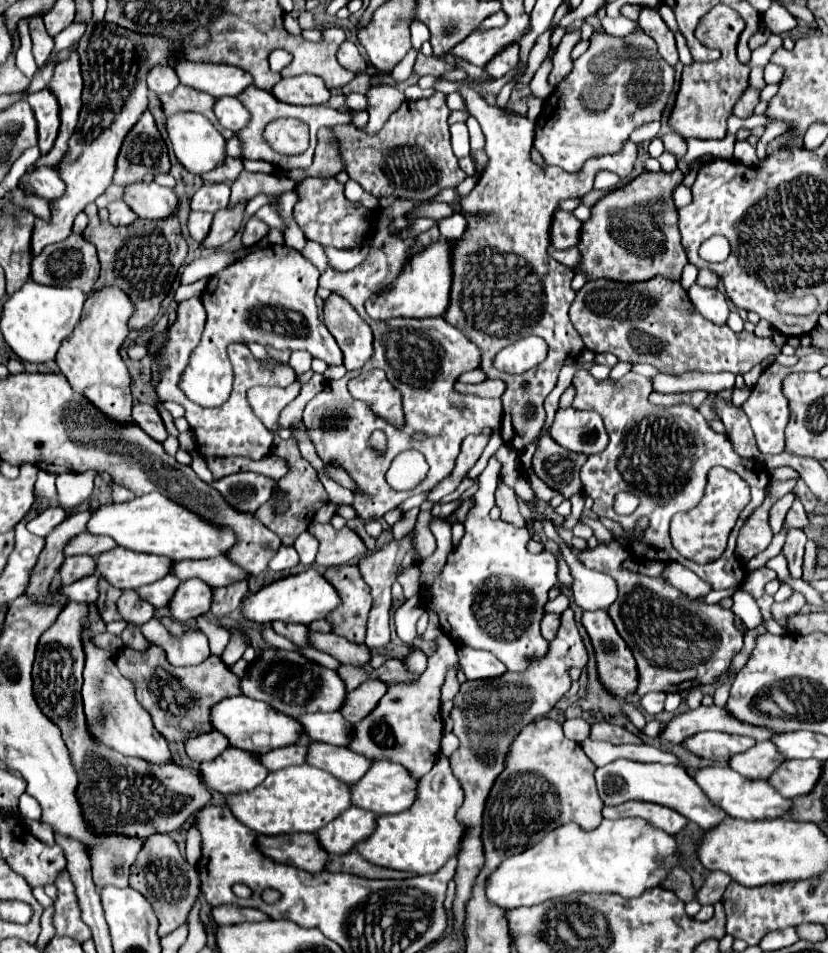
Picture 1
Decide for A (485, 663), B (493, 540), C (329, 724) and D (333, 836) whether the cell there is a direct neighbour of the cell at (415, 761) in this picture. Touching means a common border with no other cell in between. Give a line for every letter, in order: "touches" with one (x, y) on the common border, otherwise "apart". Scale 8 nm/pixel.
A: touches (457, 657)
B: touches (451, 639)
C: touches (350, 735)
D: apart

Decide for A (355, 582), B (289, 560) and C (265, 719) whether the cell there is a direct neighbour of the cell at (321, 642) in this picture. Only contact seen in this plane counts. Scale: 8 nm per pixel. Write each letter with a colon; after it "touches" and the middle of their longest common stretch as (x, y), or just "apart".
A: touches (346, 638)
B: apart
C: apart

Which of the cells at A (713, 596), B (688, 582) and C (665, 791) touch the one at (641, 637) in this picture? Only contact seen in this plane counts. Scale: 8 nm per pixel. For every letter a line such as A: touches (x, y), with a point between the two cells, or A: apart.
A: touches (708, 603)
B: touches (689, 597)
C: apart

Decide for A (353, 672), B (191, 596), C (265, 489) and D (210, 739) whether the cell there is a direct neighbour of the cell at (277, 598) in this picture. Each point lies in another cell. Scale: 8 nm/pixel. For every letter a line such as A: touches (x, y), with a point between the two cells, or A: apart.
A: apart
B: apart
C: apart
D: apart

